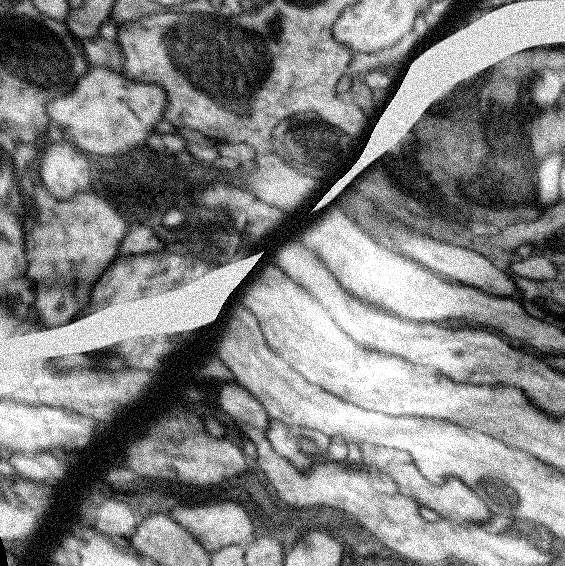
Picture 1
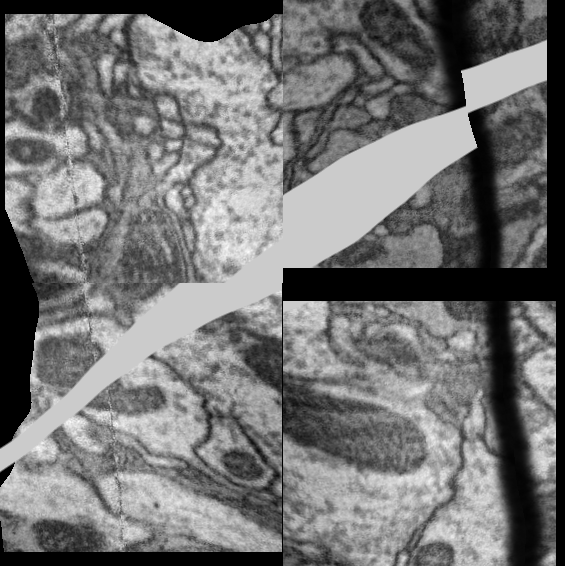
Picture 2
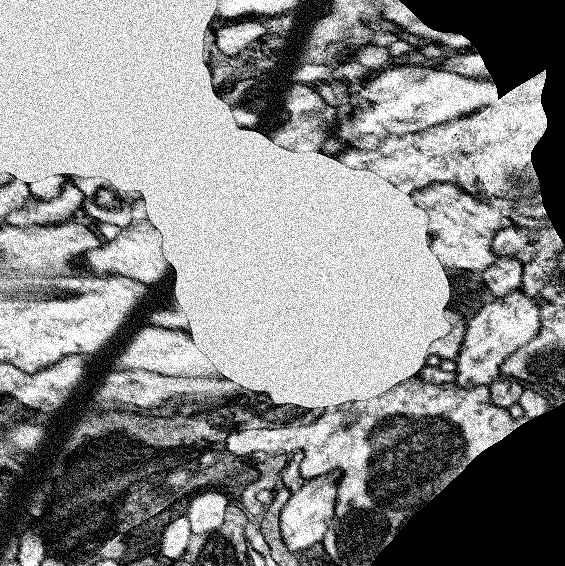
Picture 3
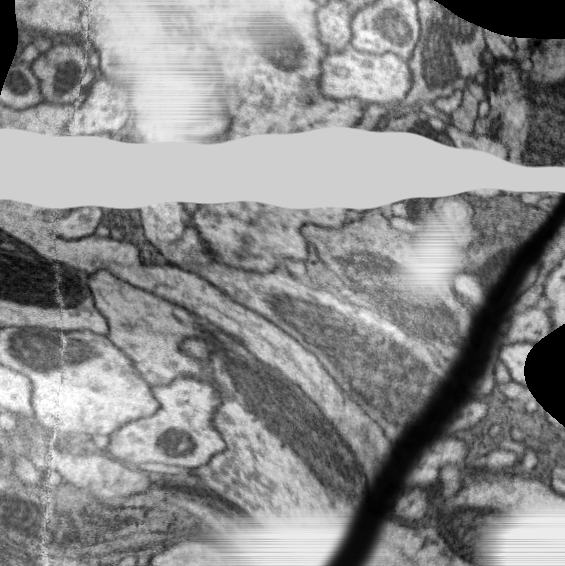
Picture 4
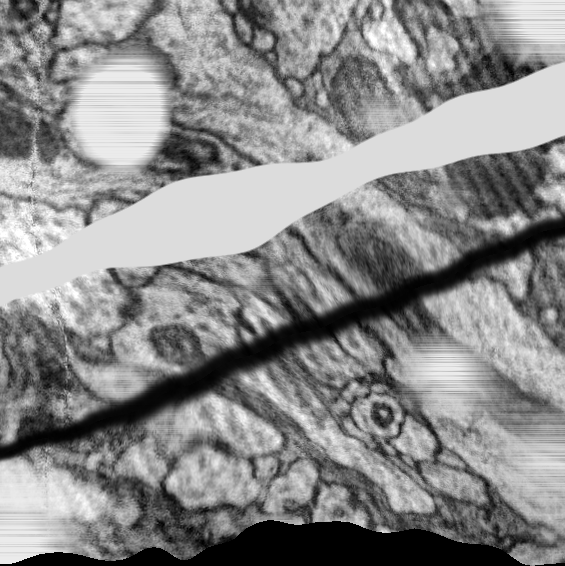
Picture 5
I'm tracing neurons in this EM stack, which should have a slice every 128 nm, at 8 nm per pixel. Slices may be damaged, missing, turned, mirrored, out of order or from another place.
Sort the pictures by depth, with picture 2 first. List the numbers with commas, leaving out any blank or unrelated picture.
2, 4, 5, 3, 1

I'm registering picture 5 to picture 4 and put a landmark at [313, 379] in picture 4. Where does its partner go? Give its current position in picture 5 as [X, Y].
[310, 274]

